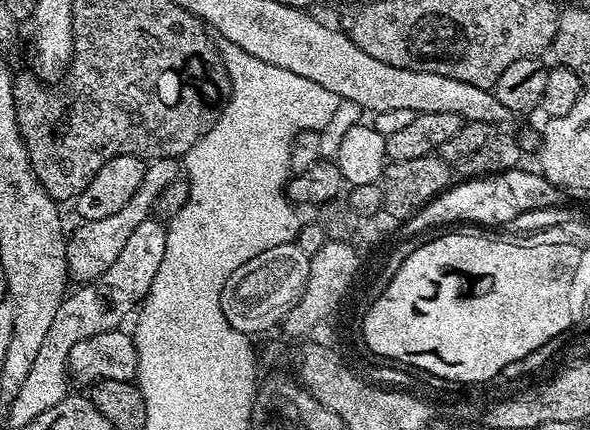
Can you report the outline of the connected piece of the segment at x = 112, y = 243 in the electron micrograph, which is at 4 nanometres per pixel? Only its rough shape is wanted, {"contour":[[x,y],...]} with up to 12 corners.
{"contour":[[176,158],[145,167],[139,192],[68,237],[70,279],[104,275],[160,194],[179,178]]}

